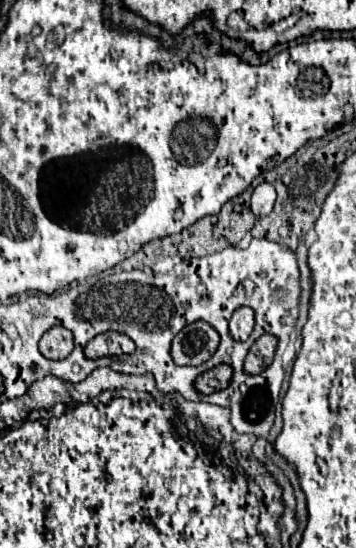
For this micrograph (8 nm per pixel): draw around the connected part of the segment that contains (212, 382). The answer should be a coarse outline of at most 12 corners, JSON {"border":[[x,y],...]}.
{"border":[[214,366],[196,378],[200,394],[224,390],[232,376],[230,366]]}

